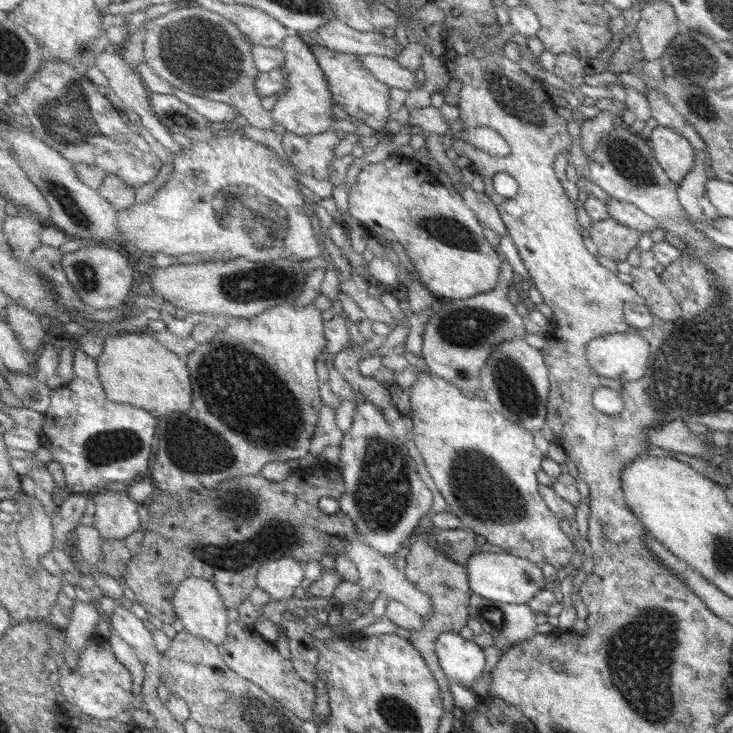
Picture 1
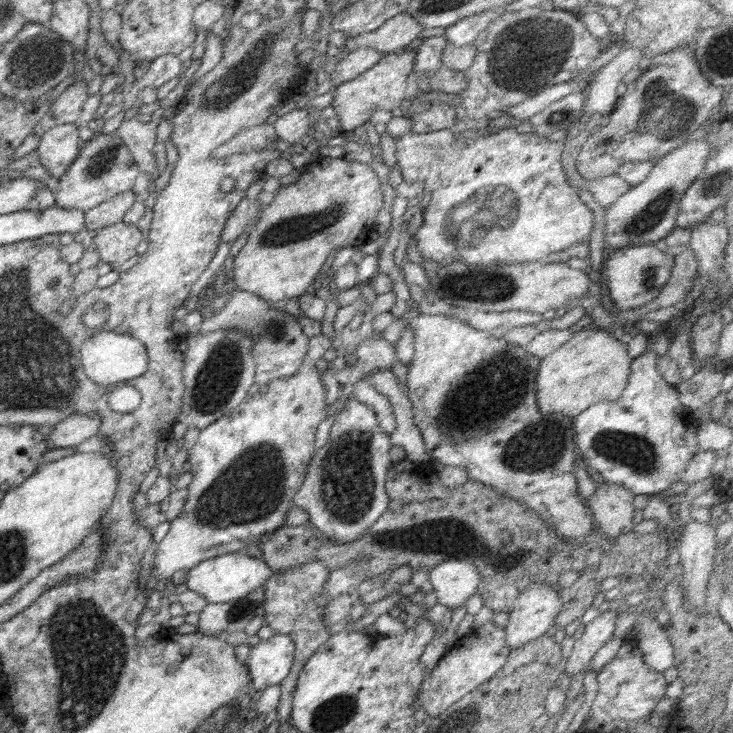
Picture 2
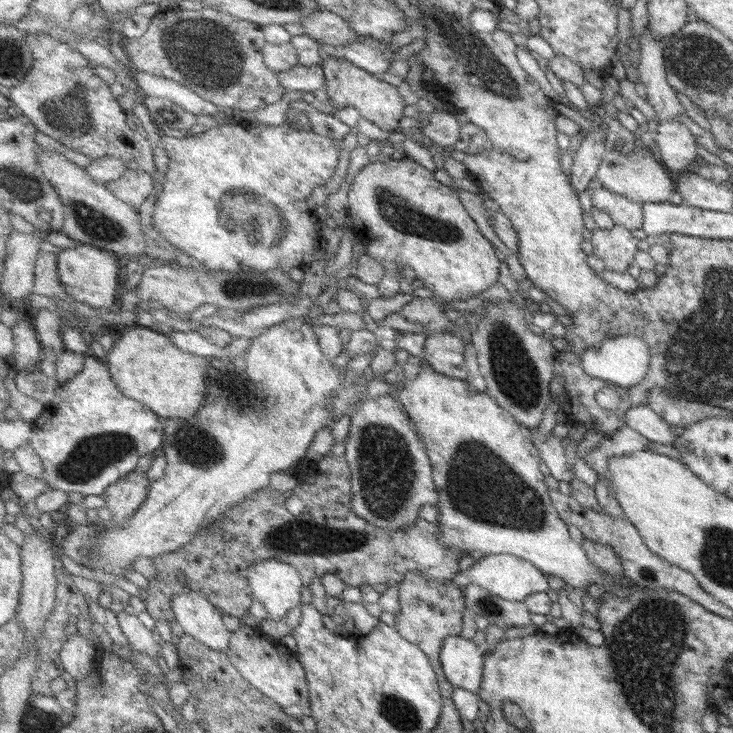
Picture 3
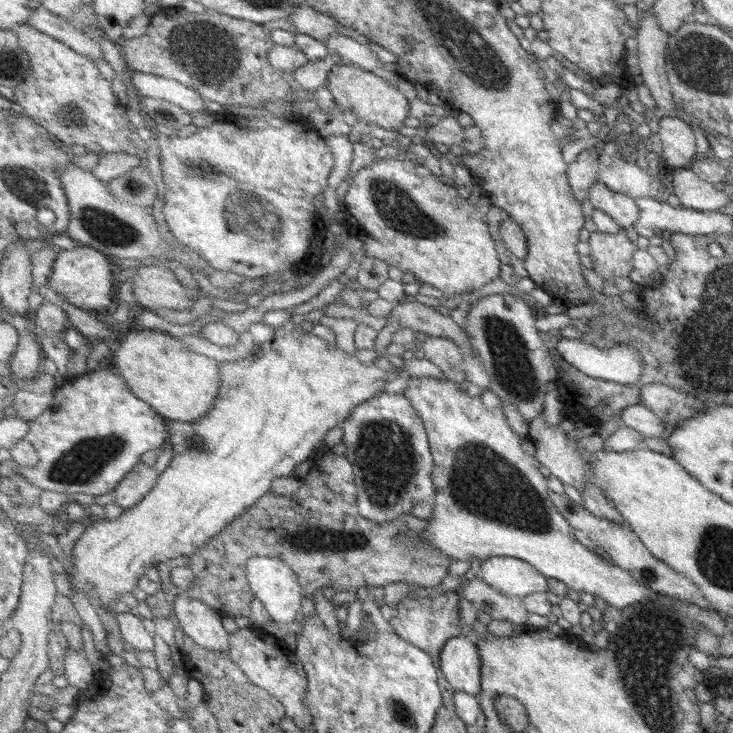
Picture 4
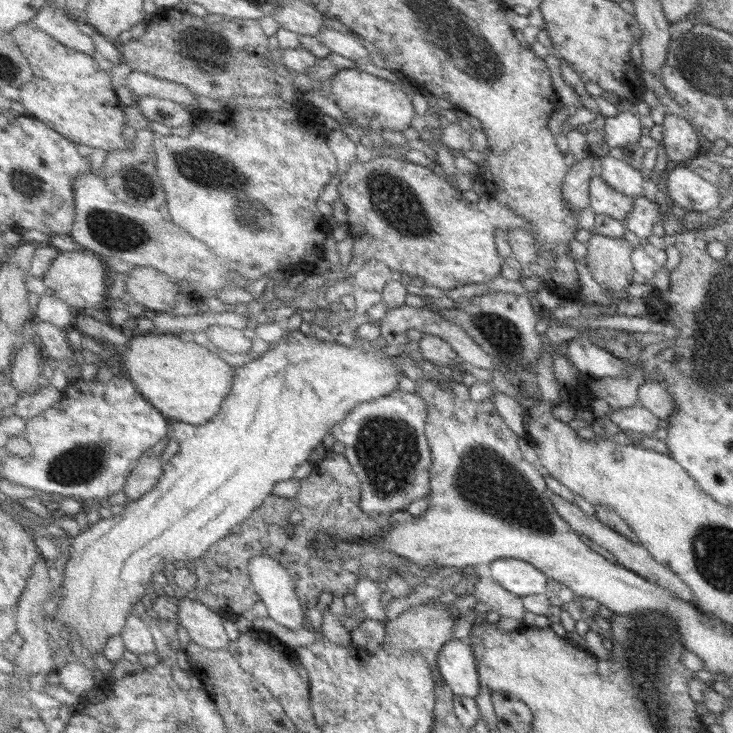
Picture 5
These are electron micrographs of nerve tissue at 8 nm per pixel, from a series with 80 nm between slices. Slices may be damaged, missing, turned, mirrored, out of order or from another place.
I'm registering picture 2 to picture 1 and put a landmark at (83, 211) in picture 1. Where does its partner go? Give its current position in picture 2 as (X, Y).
(649, 211)

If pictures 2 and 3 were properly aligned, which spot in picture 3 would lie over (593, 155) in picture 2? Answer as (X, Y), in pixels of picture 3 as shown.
(139, 155)

